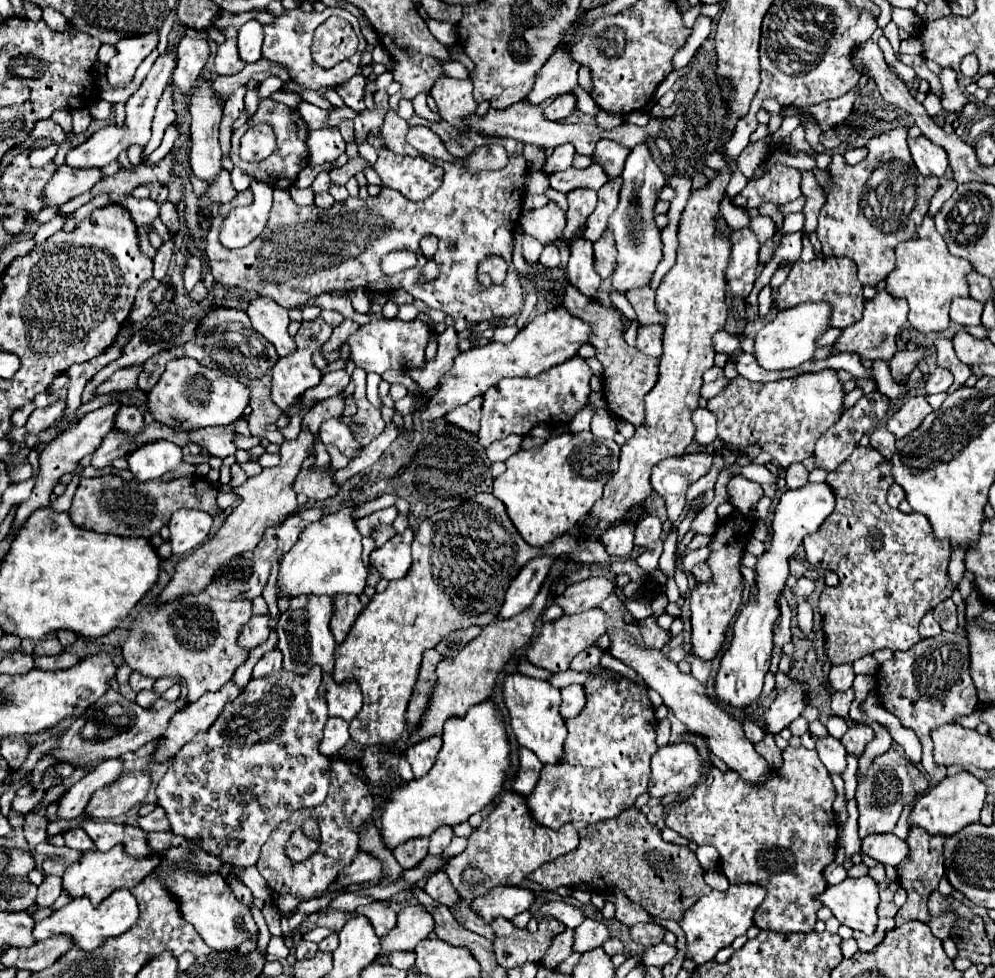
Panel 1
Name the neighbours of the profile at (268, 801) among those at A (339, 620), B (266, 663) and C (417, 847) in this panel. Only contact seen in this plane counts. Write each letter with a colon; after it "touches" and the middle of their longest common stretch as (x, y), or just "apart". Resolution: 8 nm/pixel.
A: apart
B: touches (266, 675)
C: apart

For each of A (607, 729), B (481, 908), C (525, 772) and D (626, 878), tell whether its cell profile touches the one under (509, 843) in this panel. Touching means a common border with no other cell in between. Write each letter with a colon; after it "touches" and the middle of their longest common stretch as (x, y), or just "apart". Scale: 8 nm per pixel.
A: touches (542, 823)
B: touches (492, 889)
C: touches (519, 793)
D: touches (557, 857)

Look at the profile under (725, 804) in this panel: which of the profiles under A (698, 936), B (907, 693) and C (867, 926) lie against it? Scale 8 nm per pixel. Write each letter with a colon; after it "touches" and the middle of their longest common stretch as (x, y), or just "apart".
A: touches (763, 898)
B: apart
C: touches (819, 894)

